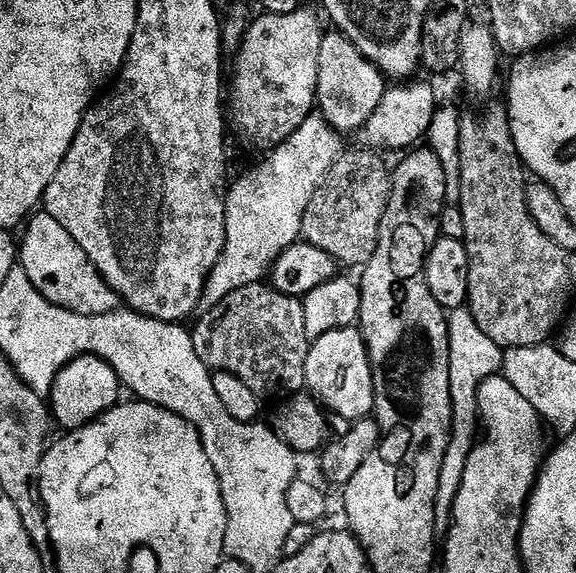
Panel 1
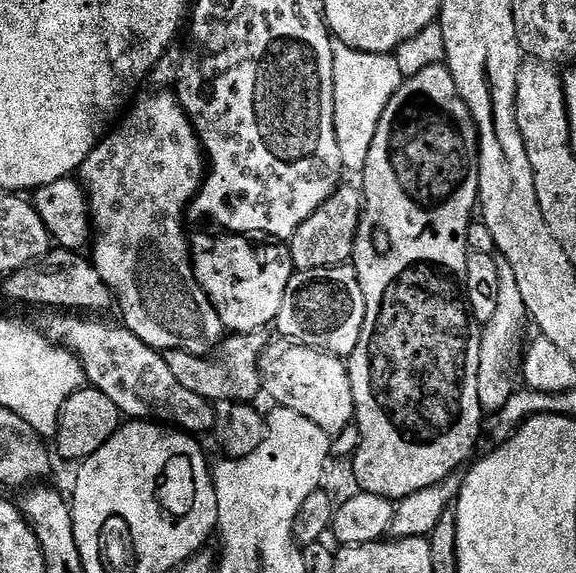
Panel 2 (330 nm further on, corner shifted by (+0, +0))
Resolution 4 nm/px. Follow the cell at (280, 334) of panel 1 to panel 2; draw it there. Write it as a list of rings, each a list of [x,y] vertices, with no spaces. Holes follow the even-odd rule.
[[[263,331],[233,333],[225,337],[217,347],[215,354],[207,357],[191,355],[186,351],[172,350],[164,354],[174,378],[186,390],[193,391],[204,400],[214,404],[218,402],[253,403],[263,391],[260,376],[260,354],[268,345],[268,338]]]

